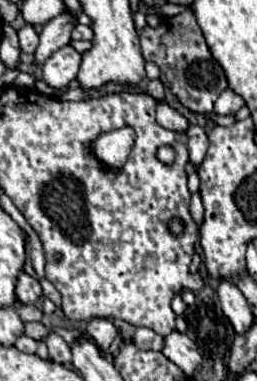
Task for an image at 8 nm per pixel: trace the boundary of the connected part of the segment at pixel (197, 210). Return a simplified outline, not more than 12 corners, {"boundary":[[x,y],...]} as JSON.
{"boundary":[[199,193],[191,197],[191,215],[201,225],[203,203]]}

